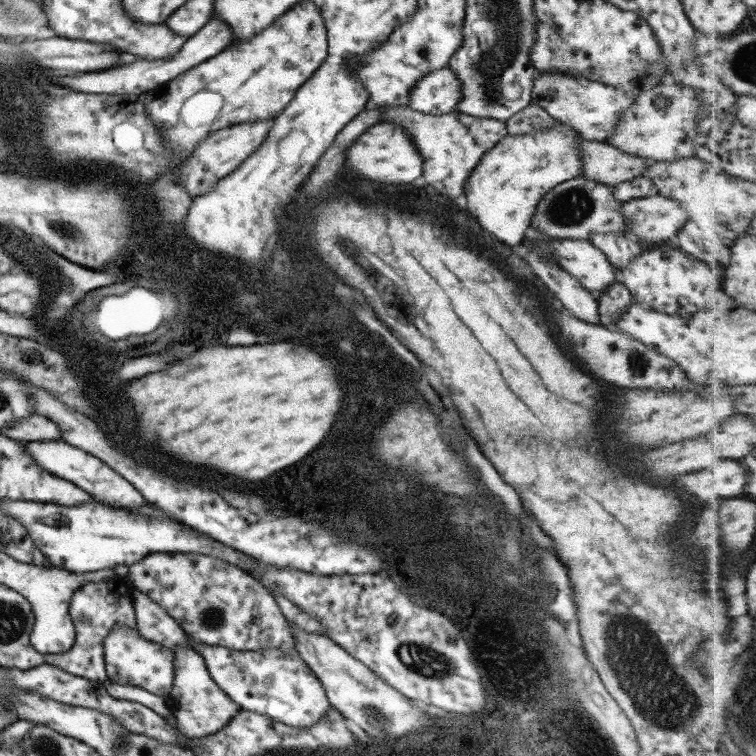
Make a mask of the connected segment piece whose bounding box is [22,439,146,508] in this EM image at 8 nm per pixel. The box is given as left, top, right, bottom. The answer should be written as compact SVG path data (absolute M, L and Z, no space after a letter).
M62 439L24 442L22 450L28 453L35 464L45 469L45 472L71 482L83 492L87 492L93 500L107 502L107 504L103 504L107 507L111 504L111 506L117 506L117 508L131 508L131 506L137 508L137 506L141 506L146 502L129 482L125 482L119 474L115 474L111 468L107 468L101 460L97 460L95 456L87 454L83 450L77 450L77 447L71 446Z

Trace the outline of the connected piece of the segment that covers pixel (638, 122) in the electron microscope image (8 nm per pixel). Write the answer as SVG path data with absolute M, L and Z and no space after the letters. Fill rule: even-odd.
M685 87L681 92L681 100L673 98L667 108L655 106L637 106L633 103L627 110L621 112L611 135L603 142L626 152L651 160L675 160L694 156L693 140L697 136L696 116L702 103L693 88ZM685 94L685 96L683 96Z

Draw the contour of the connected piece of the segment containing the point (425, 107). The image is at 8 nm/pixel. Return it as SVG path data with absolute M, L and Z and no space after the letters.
M445 67L432 70L413 83L409 89L407 106L423 114L451 113L456 110L461 95L458 78Z

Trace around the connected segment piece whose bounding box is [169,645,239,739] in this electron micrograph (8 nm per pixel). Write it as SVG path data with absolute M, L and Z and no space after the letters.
M179 645L173 647L171 651L174 673L169 697L175 700L175 710L172 715L176 718L177 730L185 733L190 739L207 737L228 723L231 717L239 712L239 706L225 696L225 693L211 680L202 656L191 650L189 646Z

